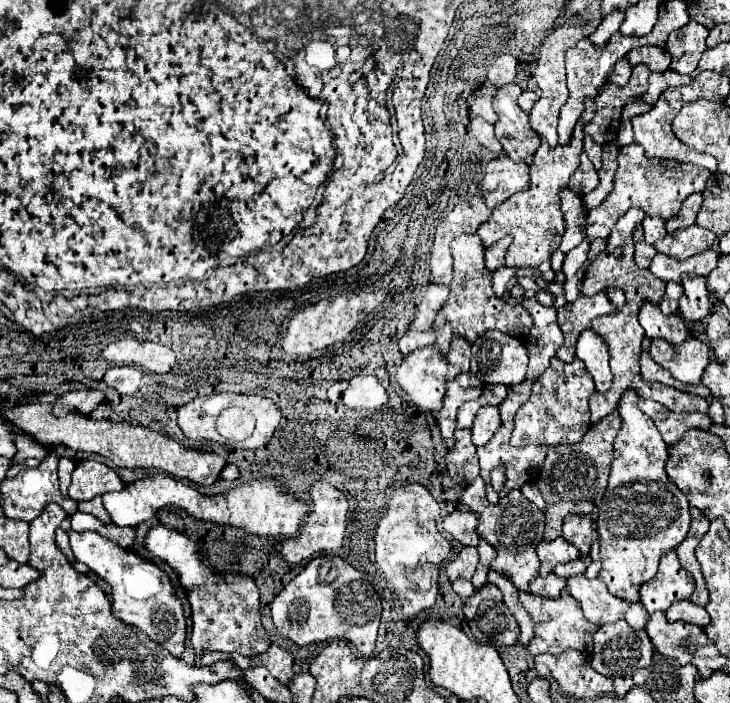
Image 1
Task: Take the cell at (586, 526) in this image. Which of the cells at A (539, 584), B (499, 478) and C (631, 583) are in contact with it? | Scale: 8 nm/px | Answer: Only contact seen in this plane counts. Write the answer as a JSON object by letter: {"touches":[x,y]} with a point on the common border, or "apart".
{"A":"apart","B":"apart","C":{"touches":[594,525]}}

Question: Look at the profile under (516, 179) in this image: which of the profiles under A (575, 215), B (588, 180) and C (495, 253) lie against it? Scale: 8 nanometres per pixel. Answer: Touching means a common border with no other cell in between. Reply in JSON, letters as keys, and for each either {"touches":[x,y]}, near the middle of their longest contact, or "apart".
{"A":"apart","B":"apart","C":"apart"}

